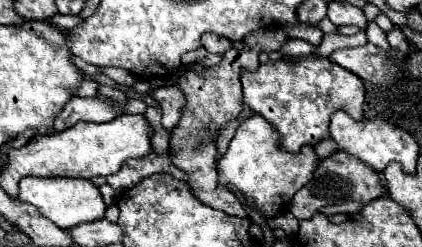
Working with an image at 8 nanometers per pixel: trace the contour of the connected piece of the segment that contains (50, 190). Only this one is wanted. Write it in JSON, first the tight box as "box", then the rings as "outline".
{"box":[19,176,105,228],"outline":[[[27,176],[19,182],[19,200],[33,204],[45,218],[53,220],[61,228],[73,228],[77,224],[95,222],[105,216],[105,202],[89,180],[83,178],[35,178]]]}

